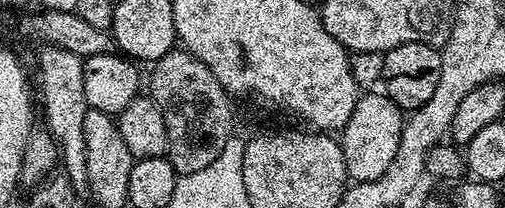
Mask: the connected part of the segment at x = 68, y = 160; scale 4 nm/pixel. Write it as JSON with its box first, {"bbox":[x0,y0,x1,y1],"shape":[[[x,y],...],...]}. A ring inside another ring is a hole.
{"bbox":[38,45,87,184],"shape":[[[43,45],[38,54],[38,82],[42,85],[40,110],[46,113],[45,129],[58,144],[60,166],[67,178],[75,184],[86,181],[86,145],[84,144],[84,116],[87,112],[84,96],[83,59],[55,46]]]}

